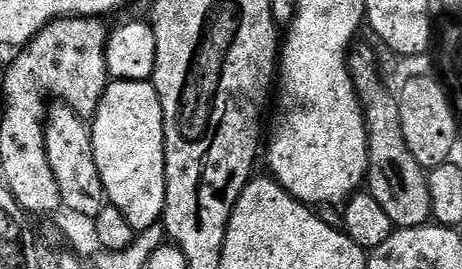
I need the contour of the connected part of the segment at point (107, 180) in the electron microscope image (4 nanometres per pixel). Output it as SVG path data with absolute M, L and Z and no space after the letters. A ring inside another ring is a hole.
M128 79L108 82L90 128L93 157L97 161L97 169L103 182L106 202L110 206L121 209L121 213L125 213L125 221L129 221L129 225L136 233L158 224L163 218L163 210L165 209L167 182L165 181L163 106L154 82L129 81Z

